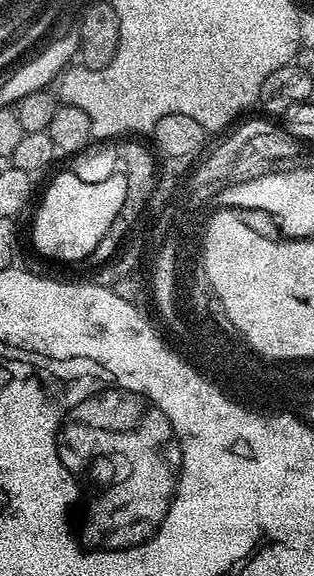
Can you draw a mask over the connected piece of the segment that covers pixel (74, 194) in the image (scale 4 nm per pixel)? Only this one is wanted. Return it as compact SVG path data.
M72 173L57 175L53 184L45 191L41 199L41 208L33 219L33 243L45 255L50 255L50 260L71 259L81 261L84 255L89 255L105 239L105 234L113 227L113 222L118 222L124 209L124 199L127 197L128 181L121 173L113 174L107 181L86 182Z

